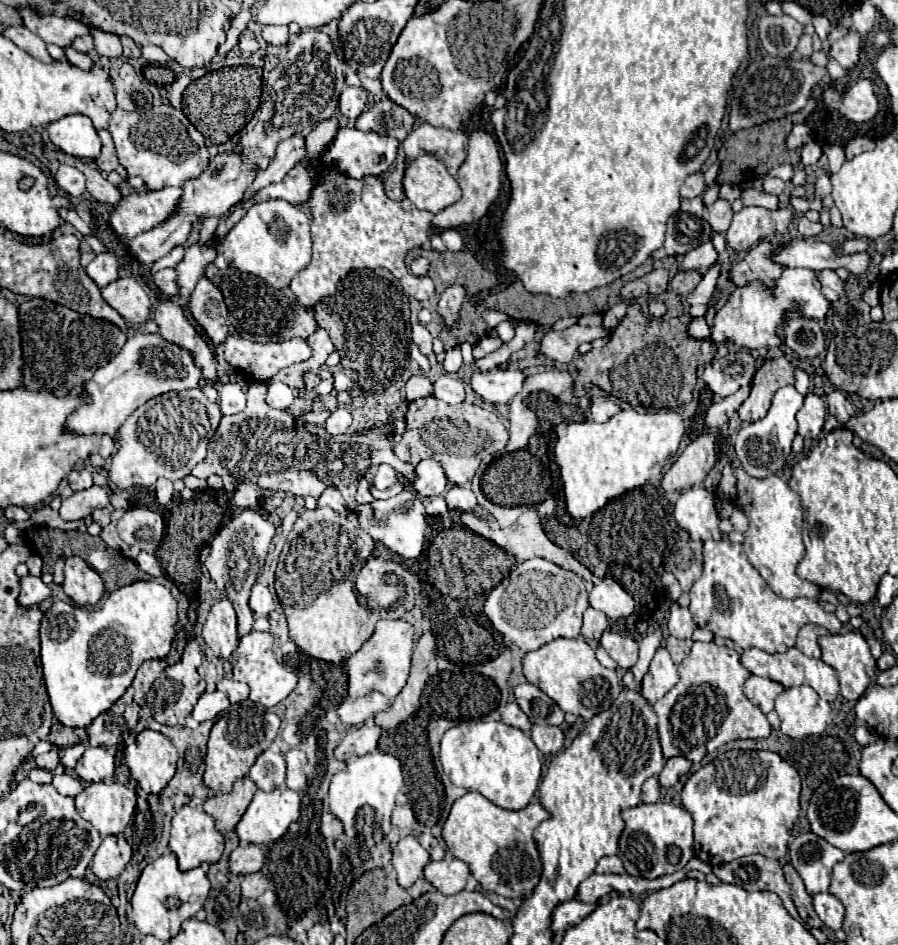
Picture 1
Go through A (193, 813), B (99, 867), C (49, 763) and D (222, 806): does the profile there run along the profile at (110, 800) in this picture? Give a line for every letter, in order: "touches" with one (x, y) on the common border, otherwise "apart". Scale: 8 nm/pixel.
A: apart
B: touches (111, 834)
C: apart
D: apart

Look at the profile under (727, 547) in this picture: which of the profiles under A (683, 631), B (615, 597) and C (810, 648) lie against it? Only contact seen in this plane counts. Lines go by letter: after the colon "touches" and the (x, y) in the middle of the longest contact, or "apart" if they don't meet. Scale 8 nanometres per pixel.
A: touches (692, 617)
B: apart
C: touches (803, 626)

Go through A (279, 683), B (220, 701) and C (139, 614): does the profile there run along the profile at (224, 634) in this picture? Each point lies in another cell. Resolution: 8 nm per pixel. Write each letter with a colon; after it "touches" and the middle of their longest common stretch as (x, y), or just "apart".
A: touches (236, 647)
B: apart
C: apart

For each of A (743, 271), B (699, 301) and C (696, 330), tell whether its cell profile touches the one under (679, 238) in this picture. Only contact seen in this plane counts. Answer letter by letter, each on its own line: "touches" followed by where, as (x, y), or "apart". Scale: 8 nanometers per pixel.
A: apart
B: apart
C: apart

